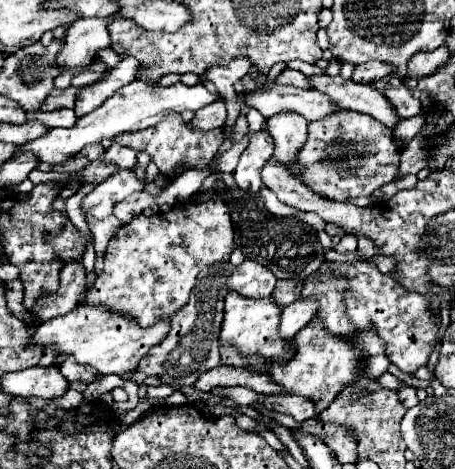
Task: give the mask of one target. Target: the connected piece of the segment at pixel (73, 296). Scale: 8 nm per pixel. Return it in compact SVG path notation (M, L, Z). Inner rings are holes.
M81 261L65 263L59 271L59 289L53 293L41 293L35 301L35 307L27 309L33 321L43 323L51 317L73 311L79 305L79 299L87 291L87 271Z

